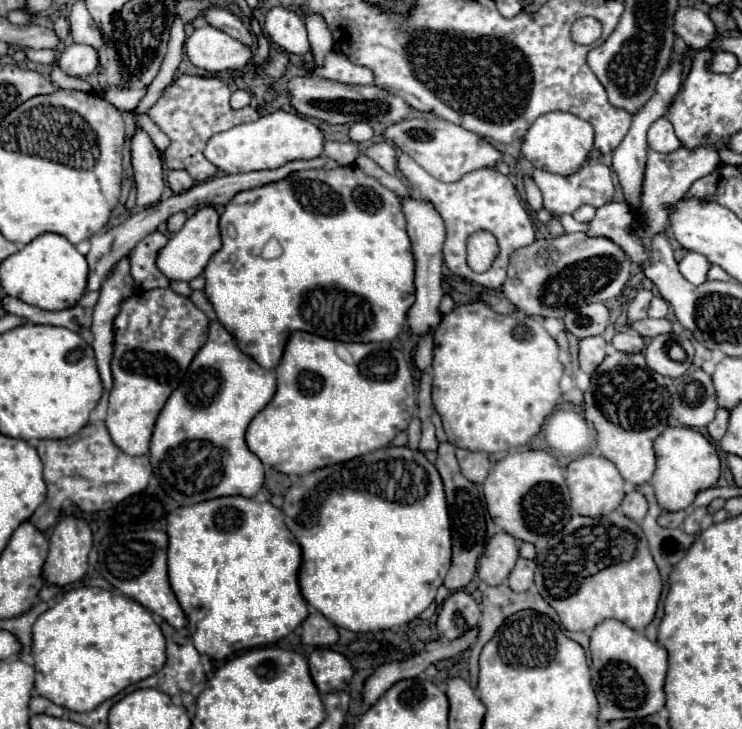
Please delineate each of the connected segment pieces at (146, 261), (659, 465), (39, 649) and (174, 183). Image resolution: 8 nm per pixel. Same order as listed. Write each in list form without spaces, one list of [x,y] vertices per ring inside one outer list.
[[[158,231],[152,235],[146,235],[130,253],[130,263],[132,263],[132,277],[138,285],[138,289],[148,291],[156,287],[168,287],[170,281],[166,275],[156,267],[156,257],[160,249],[166,245],[166,237]]]
[[[666,427],[654,443],[656,451],[656,471],[652,477],[652,487],[658,505],[666,511],[686,509],[698,491],[714,487],[720,477],[720,459],[716,447],[696,429],[690,427]]]
[[[78,587],[66,591],[54,607],[42,613],[32,627],[32,657],[36,669],[36,691],[52,703],[70,711],[92,711],[106,699],[118,695],[128,685],[138,683],[164,667],[166,643],[152,613],[124,595],[114,595],[98,587]]]
[[[170,171],[168,183],[170,183],[170,189],[174,193],[182,193],[182,191],[188,191],[194,185],[194,179],[186,171]]]

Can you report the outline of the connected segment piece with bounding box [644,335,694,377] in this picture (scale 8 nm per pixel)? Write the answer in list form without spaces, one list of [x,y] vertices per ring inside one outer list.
[[[658,335],[654,337],[648,345],[646,345],[646,363],[652,371],[660,373],[660,375],[666,375],[666,377],[680,377],[688,371],[690,363],[692,363],[692,357],[694,357],[694,347],[688,339],[680,339],[678,343],[684,347],[686,351],[686,361],[678,363],[678,361],[672,361],[666,353],[666,343],[672,339],[672,335]]]

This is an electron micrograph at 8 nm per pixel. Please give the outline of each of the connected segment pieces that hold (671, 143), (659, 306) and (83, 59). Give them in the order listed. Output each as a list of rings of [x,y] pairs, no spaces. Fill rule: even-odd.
[[[666,117],[652,123],[652,127],[648,131],[648,147],[658,153],[670,153],[680,147],[680,139],[676,137],[674,127]]]
[[[654,297],[650,303],[650,309],[648,309],[648,317],[664,319],[664,317],[668,317],[668,309],[670,309],[670,305],[662,297]]]
[[[72,43],[60,51],[58,65],[66,75],[86,79],[98,67],[98,53],[88,45]]]

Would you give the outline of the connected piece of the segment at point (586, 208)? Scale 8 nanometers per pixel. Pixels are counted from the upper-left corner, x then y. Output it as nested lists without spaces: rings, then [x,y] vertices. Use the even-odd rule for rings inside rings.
[[[582,205],[582,207],[578,207],[572,215],[574,215],[576,221],[580,221],[580,223],[588,223],[588,221],[594,217],[594,213],[596,213],[596,209],[594,209],[592,205]]]

